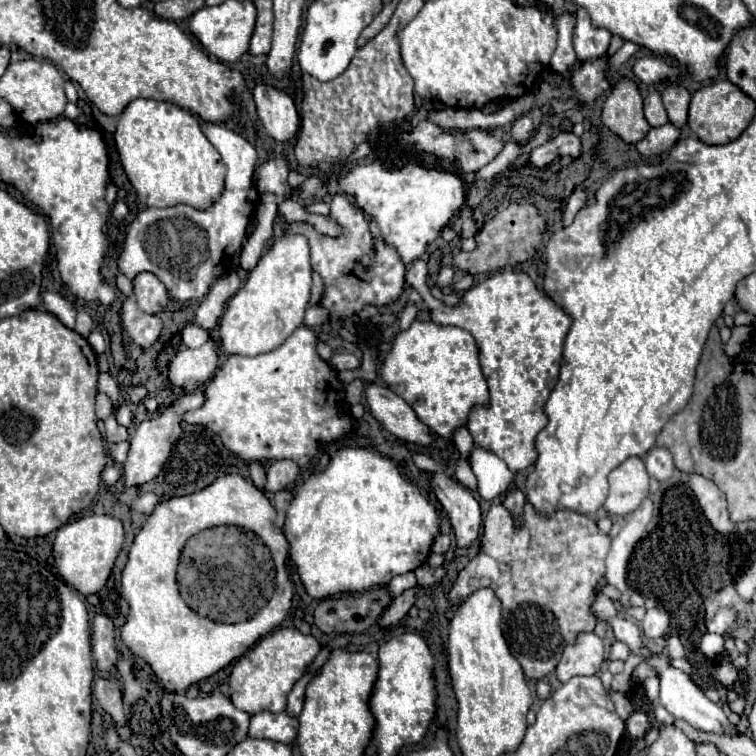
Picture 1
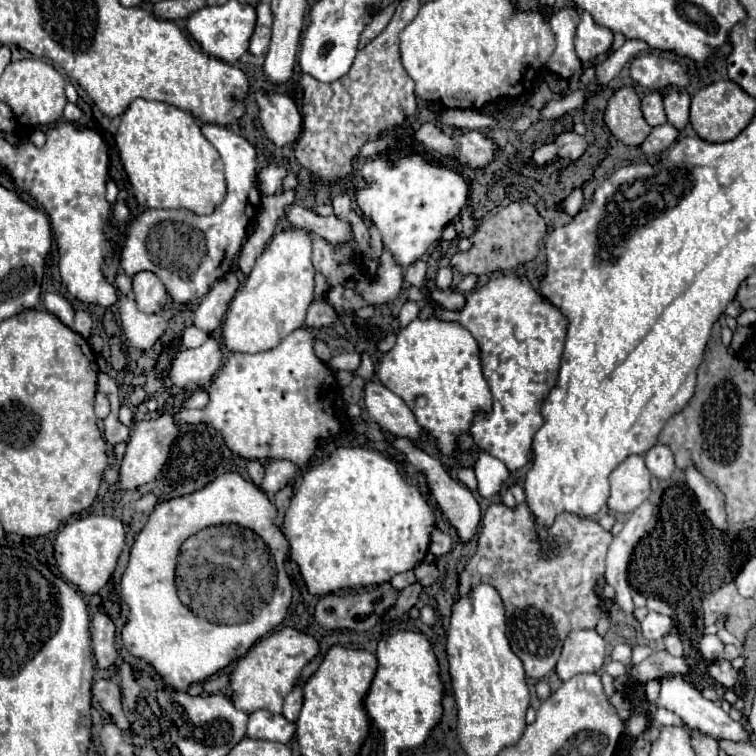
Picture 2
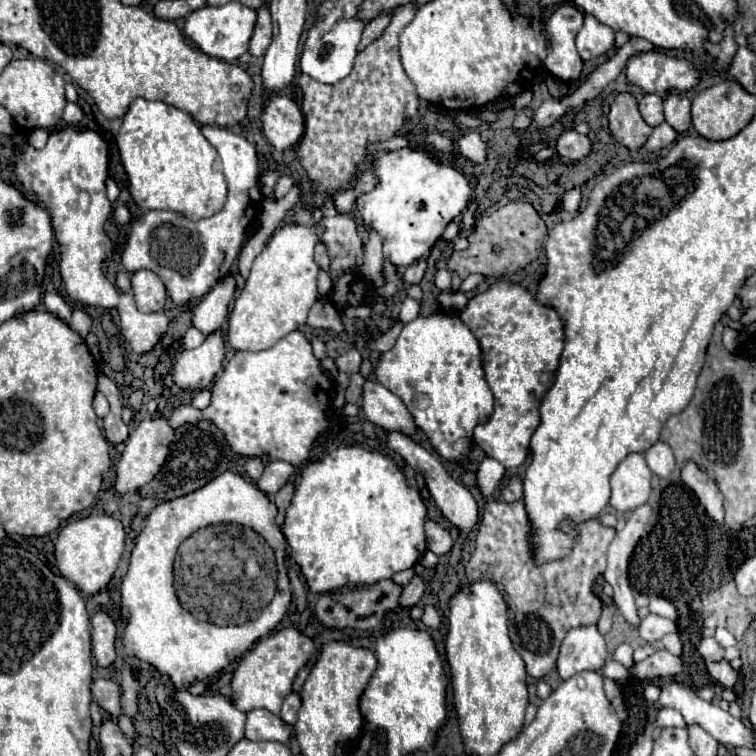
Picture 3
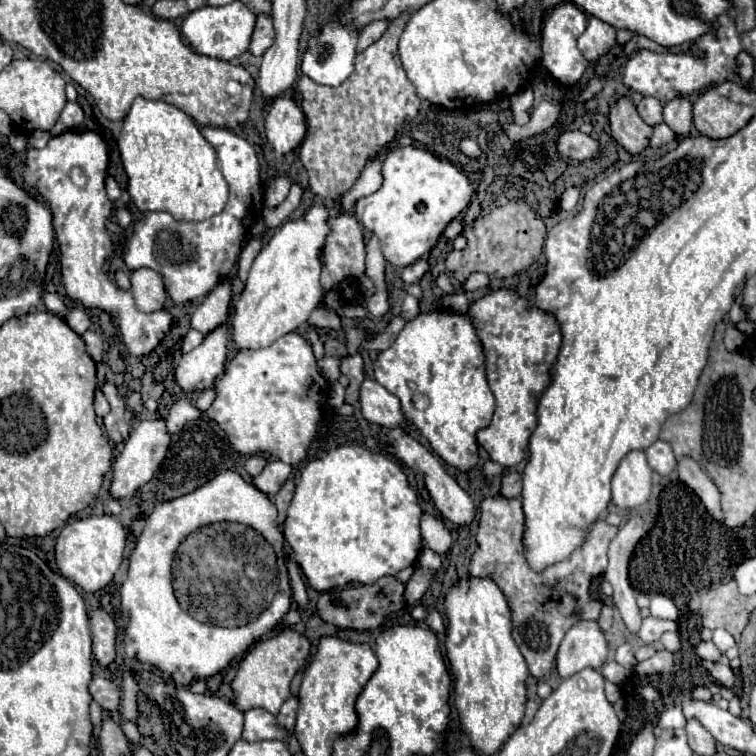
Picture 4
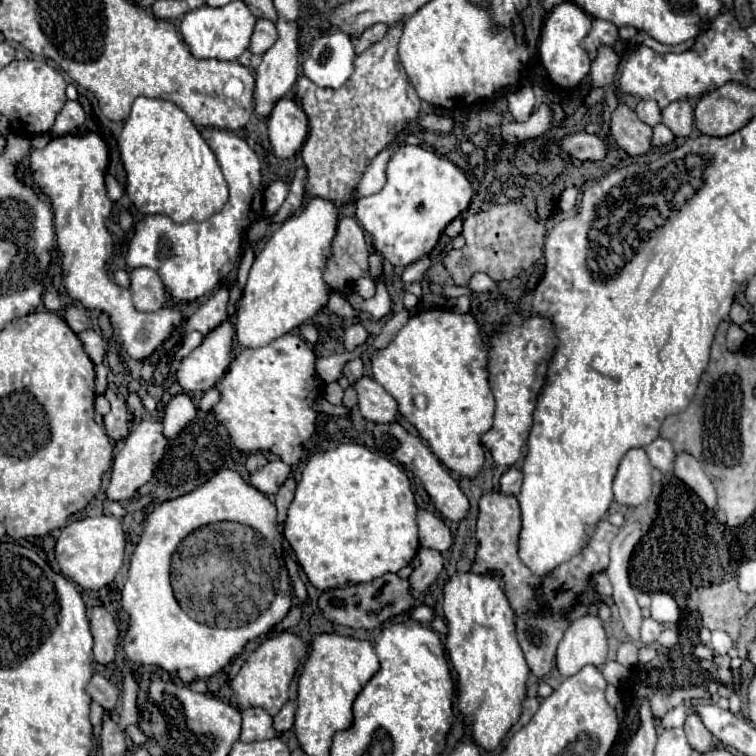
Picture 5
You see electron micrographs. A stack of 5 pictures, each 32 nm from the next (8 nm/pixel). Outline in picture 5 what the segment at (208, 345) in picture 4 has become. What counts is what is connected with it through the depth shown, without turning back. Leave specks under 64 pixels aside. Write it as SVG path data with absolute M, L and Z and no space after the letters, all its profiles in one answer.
M224 322L214 328L194 352L182 358L176 380L184 392L206 392L224 376L230 364L232 338L234 328L230 322Z

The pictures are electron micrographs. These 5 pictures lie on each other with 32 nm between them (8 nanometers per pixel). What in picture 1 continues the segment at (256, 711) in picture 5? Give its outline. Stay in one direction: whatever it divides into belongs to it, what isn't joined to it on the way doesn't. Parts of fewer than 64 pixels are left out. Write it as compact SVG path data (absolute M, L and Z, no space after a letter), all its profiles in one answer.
M258 712L250 720L248 734L252 738L268 738L282 744L292 744L296 738L296 716L290 716L286 712Z

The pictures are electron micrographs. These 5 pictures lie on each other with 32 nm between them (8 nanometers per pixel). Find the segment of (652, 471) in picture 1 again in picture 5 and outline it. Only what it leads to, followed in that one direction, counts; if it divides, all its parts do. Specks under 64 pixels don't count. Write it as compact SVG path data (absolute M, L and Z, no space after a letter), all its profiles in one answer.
M656 438L652 444L646 446L646 454L650 458L650 464L660 470L662 474L668 474L672 472L672 466L674 466L674 450L672 450L672 444L664 438Z

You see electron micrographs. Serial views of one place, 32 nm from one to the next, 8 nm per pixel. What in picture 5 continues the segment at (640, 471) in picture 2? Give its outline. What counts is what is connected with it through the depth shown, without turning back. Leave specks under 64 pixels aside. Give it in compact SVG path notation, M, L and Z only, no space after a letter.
M644 448L628 450L614 476L614 502L620 506L640 506L650 498L652 466Z

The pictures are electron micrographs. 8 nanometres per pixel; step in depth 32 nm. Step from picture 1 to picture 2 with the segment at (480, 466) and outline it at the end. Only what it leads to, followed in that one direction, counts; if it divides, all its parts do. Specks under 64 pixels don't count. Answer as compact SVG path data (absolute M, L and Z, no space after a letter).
M478 450L474 462L474 474L478 478L478 492L482 498L494 498L510 480L510 470L496 456Z

